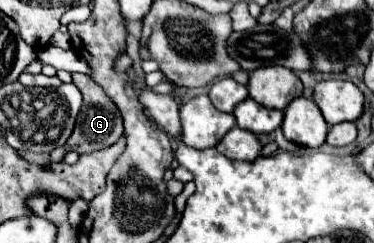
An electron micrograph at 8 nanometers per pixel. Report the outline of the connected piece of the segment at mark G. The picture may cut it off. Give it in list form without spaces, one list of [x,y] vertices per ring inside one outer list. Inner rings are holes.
[[[73,73],[73,83],[83,93],[83,107],[79,111],[73,135],[69,137],[69,143],[63,147],[65,153],[77,151],[79,155],[83,155],[83,153],[93,153],[93,151],[111,147],[123,135],[123,117],[121,117],[117,105],[107,97],[107,93],[101,89],[101,85],[97,85],[89,75]]]

